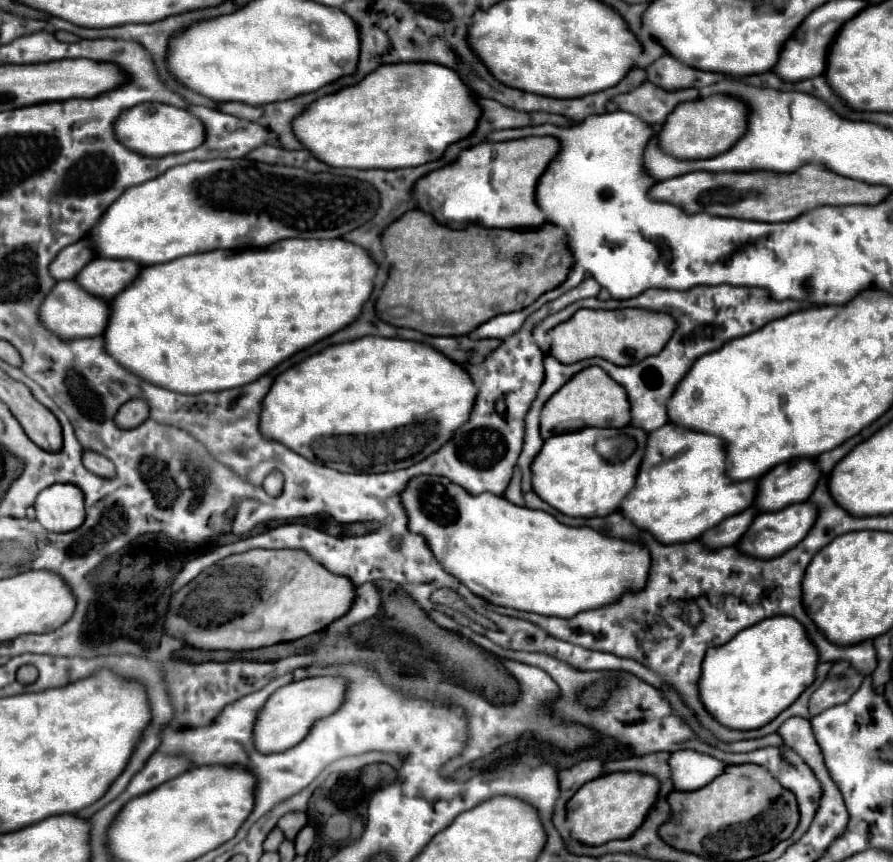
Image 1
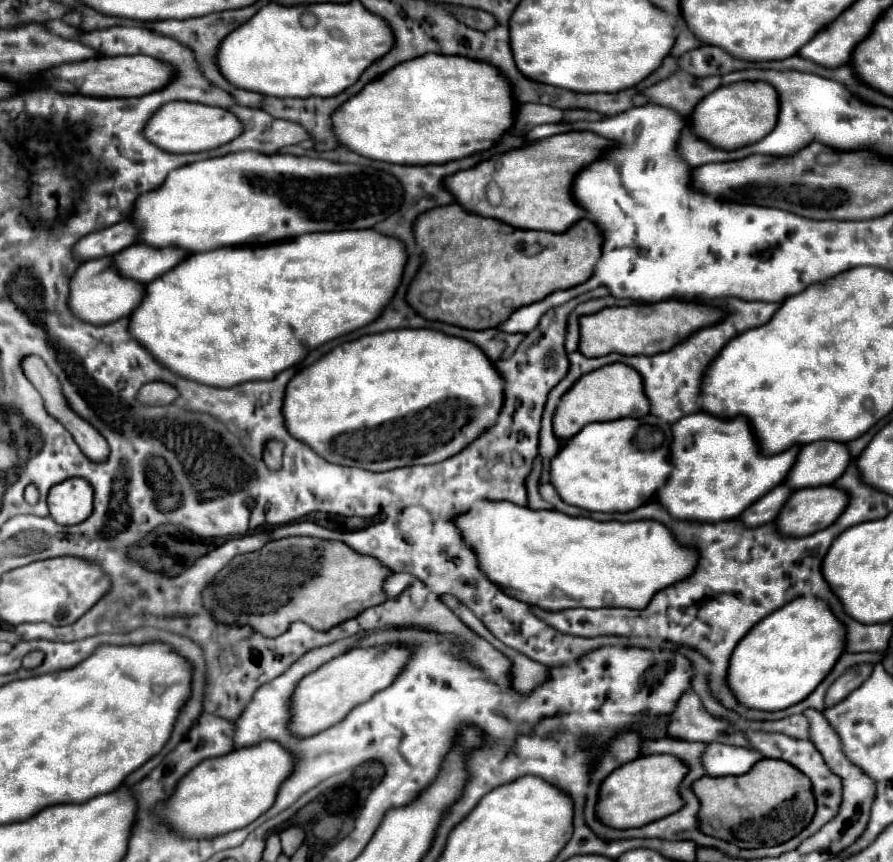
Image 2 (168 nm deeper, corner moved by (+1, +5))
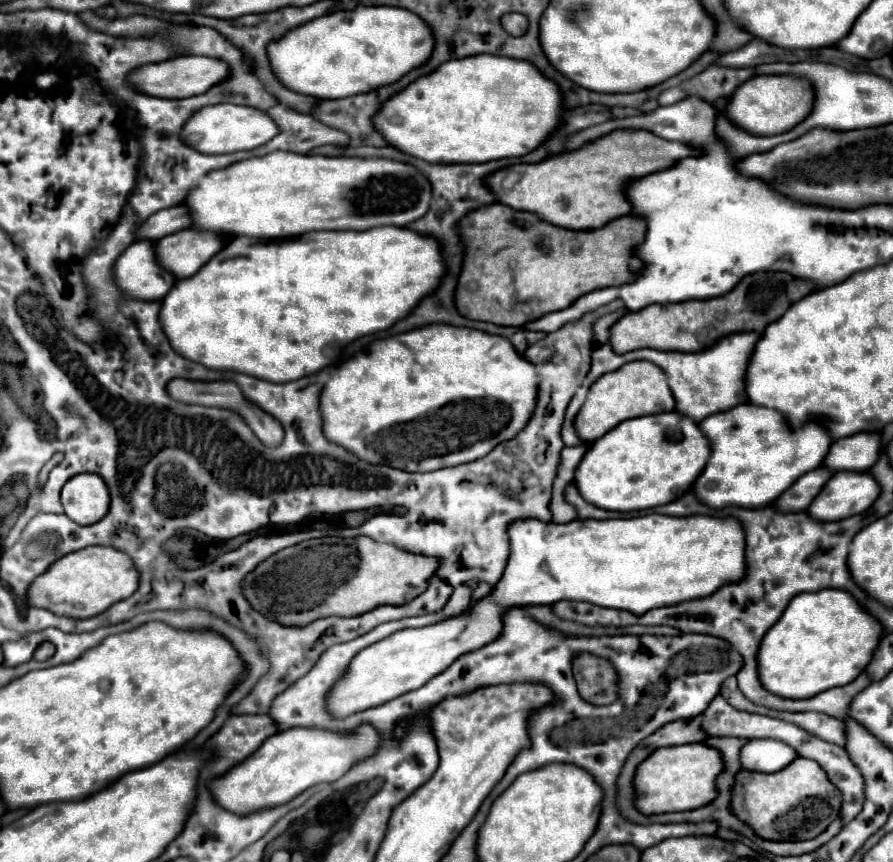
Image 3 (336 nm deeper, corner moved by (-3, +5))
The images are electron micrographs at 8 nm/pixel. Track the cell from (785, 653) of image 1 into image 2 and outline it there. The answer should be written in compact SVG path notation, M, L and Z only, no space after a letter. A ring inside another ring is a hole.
M798 597L756 623L734 647L726 683L746 709L780 711L800 703L830 673L844 651L844 627L824 601Z

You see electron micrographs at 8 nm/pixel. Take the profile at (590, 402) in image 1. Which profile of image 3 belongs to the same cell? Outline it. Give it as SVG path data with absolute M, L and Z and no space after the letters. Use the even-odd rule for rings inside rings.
M632 361L624 365L620 371L612 371L602 375L588 393L584 407L576 417L576 431L582 441L594 443L618 423L634 417L644 417L652 413L674 411L672 407L672 391L668 387L664 371L650 361Z

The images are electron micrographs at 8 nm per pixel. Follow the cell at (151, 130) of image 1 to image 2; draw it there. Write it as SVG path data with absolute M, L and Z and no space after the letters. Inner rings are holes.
M172 101L162 105L144 125L144 137L156 147L170 153L198 153L204 149L214 149L238 137L240 131L240 121L226 109L186 101Z

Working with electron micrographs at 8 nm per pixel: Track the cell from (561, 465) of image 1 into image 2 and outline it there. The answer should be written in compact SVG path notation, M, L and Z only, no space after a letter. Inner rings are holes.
M654 415L586 425L552 457L550 483L568 505L602 513L632 511L648 503L668 475L668 461L664 461L668 441L672 441L670 423Z

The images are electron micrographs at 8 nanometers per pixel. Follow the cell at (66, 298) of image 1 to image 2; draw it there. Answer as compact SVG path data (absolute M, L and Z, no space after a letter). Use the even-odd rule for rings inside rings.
M108 257L100 261L82 263L70 279L70 295L68 307L74 317L92 323L92 325L108 325L118 319L124 319L132 313L132 309L140 303L144 293L144 285L132 285L132 281L120 281L112 269L108 269Z

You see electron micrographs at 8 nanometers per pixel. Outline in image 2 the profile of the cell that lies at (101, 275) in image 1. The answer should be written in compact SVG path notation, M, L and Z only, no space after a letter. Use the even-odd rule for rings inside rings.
M134 243L112 255L112 267L118 275L146 285L184 257L186 253L180 253L180 249L152 249L148 245Z

